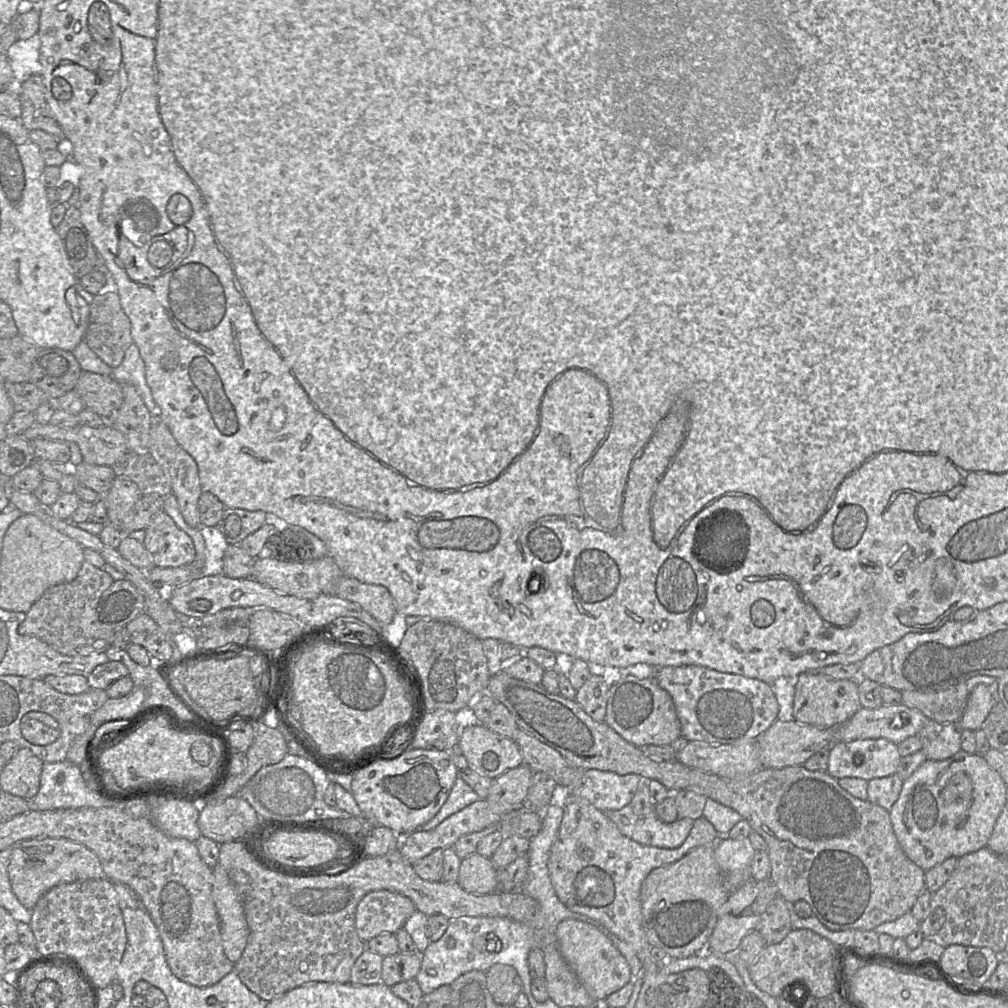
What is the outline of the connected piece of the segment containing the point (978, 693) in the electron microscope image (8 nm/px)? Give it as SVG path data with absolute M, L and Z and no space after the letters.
M980 684L971 692L966 702L964 713L959 720L963 730L977 731L983 724L996 703L996 697L989 687Z

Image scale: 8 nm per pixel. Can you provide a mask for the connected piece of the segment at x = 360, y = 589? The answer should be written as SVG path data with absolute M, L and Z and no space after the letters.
M342 575L336 586L336 596L359 604L381 625L388 625L396 614L393 597L381 585L362 583L356 578Z

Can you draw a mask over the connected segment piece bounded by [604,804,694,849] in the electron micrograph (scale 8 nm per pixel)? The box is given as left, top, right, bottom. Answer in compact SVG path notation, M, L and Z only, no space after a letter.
M630 805L620 810L604 812L627 838L646 846L673 849L685 841L694 820L683 818L672 823L658 819L655 811L645 816L637 816Z

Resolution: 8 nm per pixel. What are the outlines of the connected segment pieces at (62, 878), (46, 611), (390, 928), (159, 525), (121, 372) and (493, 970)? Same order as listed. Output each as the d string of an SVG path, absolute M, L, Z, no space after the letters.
M36 837L10 847L8 876L11 888L19 902L30 911L44 893L57 885L105 878L98 857L84 845L67 838Z
M85 560L73 581L55 585L43 593L26 613L26 619L19 625L18 633L35 636L67 656L105 653L112 646L115 631L99 621L97 605L113 582L107 572Z
M389 890L363 896L355 912L355 930L364 942L382 933L395 934L416 911L410 898Z
M164 511L156 513L145 528L144 547L160 568L192 566L196 558L192 538Z
M134 342L128 347L120 365L113 368L111 376L118 383L128 383L133 385L150 413L152 415L159 415L158 407L146 381L145 363Z
M494 964L486 972L487 989L500 1005L513 1005L522 985L516 969L507 964Z

